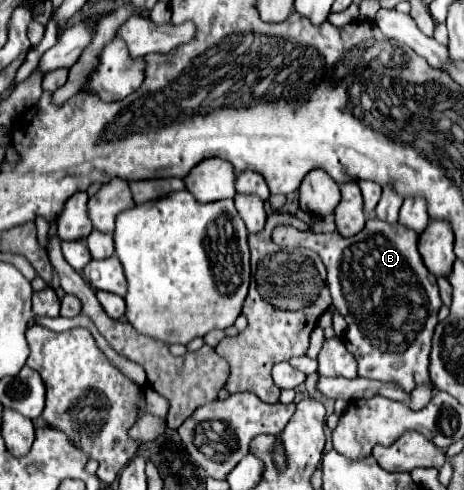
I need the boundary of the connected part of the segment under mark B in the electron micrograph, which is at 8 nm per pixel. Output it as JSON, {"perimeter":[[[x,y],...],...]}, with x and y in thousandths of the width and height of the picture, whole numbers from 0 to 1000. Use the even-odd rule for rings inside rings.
{"perimeter":[[[795,439],[791,459],[765,484],[735,484],[726,471],[718,476],[657,476],[627,459],[597,459],[588,467],[588,496],[601,504],[653,504],[679,512],[705,553],[709,553],[709,590],[718,606],[718,622],[748,655],[748,676],[739,700],[748,716],[769,733],[769,761],[791,773],[843,778],[864,794],[886,802],[899,786],[933,790],[925,773],[925,720],[929,720],[929,688],[942,663],[942,639],[955,622],[946,610],[946,590],[938,561],[912,541],[907,520],[899,512],[899,476],[864,463],[860,455],[838,459],[808,439]]]}

